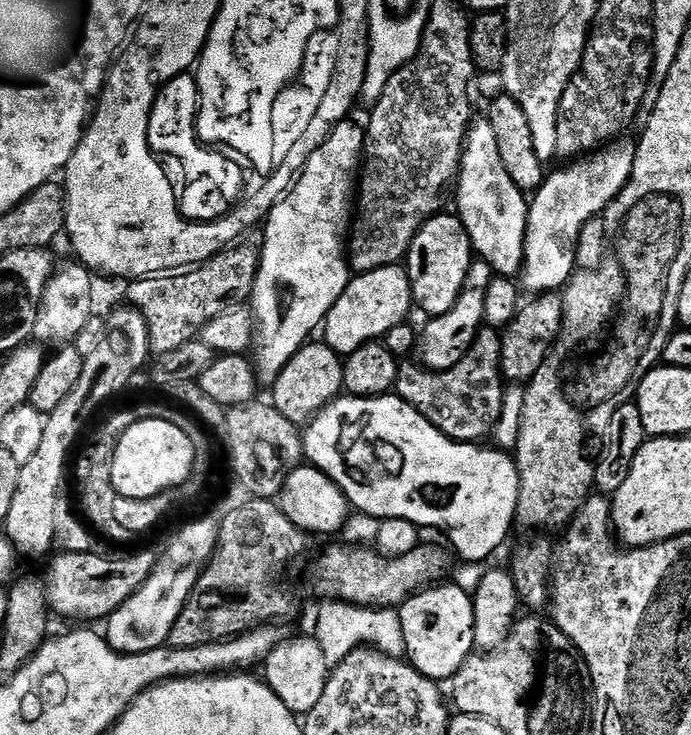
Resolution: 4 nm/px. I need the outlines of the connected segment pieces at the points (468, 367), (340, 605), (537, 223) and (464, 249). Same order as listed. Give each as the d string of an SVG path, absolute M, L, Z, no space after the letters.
M481 330L476 335L468 348L465 356L457 362L452 369L442 372L429 371L423 366L400 364L400 377L396 380L395 395L400 396L407 404L414 406L426 422L433 424L442 434L446 434L452 440L459 440L462 444L483 441L483 436L491 437L496 431L503 412L503 400L506 391L506 380L501 375L502 340L501 333L496 330Z
M328 602L318 614L315 637L330 668L339 665L357 648L368 645L397 658L407 653L403 619L395 609L370 609L343 602Z
M617 139L583 158L573 159L569 168L553 176L551 173L531 197L522 281L532 294L563 289L577 271L576 244L582 230L615 202L634 168L636 144L626 139Z
M434 215L420 227L406 257L406 271L408 281L412 287L412 299L415 307L417 309L421 308L426 314L425 317L428 318L444 316L458 304L464 284L467 282L468 271L471 270L474 261L472 239L468 236L468 232L465 230L464 223L461 222L459 215L444 215Z

